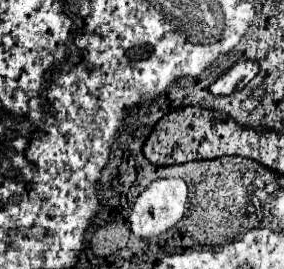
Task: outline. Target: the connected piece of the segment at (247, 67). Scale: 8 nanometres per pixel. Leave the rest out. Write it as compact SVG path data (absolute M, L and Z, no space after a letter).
M240 61L236 65L232 65L226 73L222 73L210 85L209 90L216 96L230 95L234 91L240 91L256 73L258 73L256 61Z

